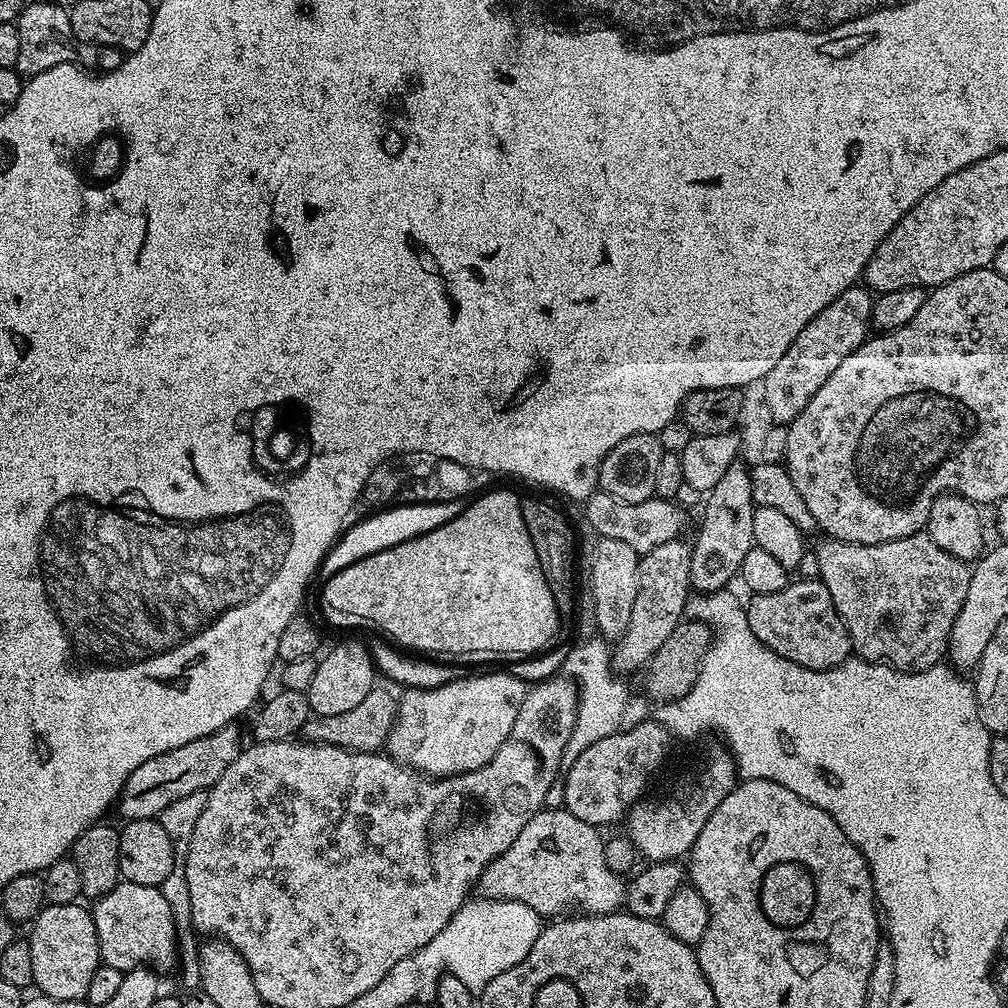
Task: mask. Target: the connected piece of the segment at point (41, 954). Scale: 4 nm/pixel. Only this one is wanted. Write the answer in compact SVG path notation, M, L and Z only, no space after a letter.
M83 903L74 904L48 904L41 908L36 919L31 921L32 933L26 936L30 946L30 959L34 965L33 985L43 995L55 1000L84 1000L86 990L90 987L90 978L94 975L94 970L102 962L100 959L100 947L98 946L98 934L94 930L94 918L87 907L83 908Z

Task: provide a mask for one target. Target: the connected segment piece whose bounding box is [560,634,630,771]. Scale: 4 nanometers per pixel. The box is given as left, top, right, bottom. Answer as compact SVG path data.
M593 634L586 642L573 645L565 658L562 670L569 679L577 683L580 704L575 728L571 732L570 741L566 742L566 748L560 759L563 771L568 771L587 747L621 729L622 713L625 706L630 703L630 696L625 684L612 678L614 670L611 666L611 649L609 641L599 634Z

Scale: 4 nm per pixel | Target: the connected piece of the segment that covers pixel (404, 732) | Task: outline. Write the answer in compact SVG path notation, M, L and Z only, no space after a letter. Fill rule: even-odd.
M508 670L484 672L481 676L469 674L437 688L405 691L405 696L401 695L398 700L396 724L388 735L387 755L425 776L437 778L478 770L492 761L502 742L506 742L510 730L514 730L514 718L518 718L518 710L522 710L525 691L526 684Z

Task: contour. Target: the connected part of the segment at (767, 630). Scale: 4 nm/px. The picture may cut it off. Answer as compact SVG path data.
M796 578L789 582L781 592L765 596L753 595L752 601L747 601L746 611L750 630L754 630L754 638L758 638L758 642L762 642L782 658L786 658L798 666L806 666L815 672L833 668L842 663L843 660L849 659L853 655L853 649L847 628L843 624L838 610L835 609L834 602L829 598L820 600L821 592L822 584L819 579Z

